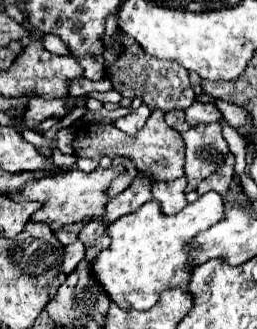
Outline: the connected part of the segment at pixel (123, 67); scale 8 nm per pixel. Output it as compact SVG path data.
M117 31L113 35L113 45L105 47L103 51L105 71L109 81L113 83L113 89L119 91L123 97L141 97L145 105L151 109L163 109L165 113L171 109L185 109L195 101L195 93L189 85L189 71L183 69L177 61L165 61L151 57L143 51L141 45L135 45L135 41L125 35L123 31Z

